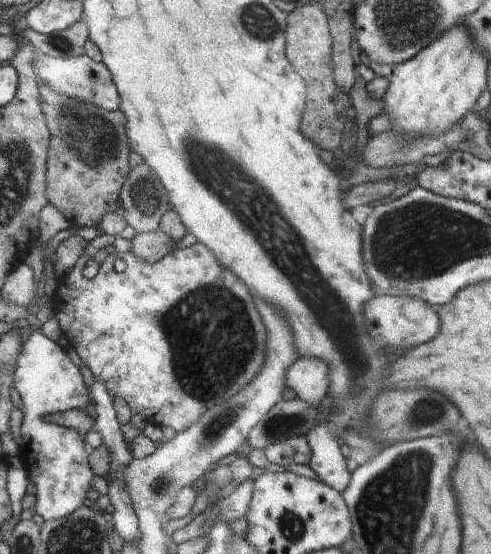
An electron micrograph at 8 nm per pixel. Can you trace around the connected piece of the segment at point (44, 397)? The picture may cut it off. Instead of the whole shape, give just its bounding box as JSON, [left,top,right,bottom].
[16,331,93,522]

